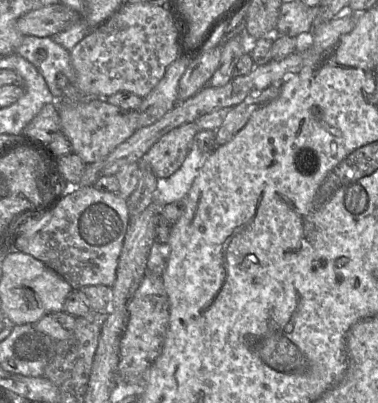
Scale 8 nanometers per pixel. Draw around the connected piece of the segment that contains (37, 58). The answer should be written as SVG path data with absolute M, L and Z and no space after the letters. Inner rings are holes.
M24 36L22 44L16 48L16 54L38 69L56 99L63 97L63 90L56 84L58 73L63 73L70 84L75 83L76 71L71 63L70 51L51 37Z

